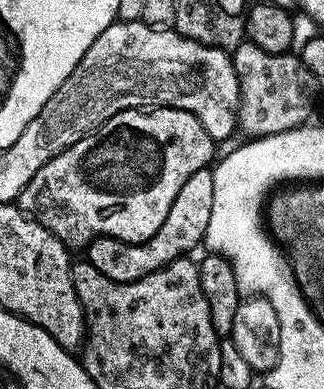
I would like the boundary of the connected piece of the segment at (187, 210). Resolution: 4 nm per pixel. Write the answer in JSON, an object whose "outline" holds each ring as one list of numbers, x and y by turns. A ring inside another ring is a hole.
{"outline":[[205,167,192,173,192,177,180,185,180,193,176,193,176,201,172,201,172,209,168,209,168,217,164,217,164,225,160,225,151,239,143,243,125,243,119,239,96,238,85,248,85,262,117,283,131,283,148,277,148,273,156,273,172,261,189,256,190,250,203,242,212,214,212,203,213,170]]}

